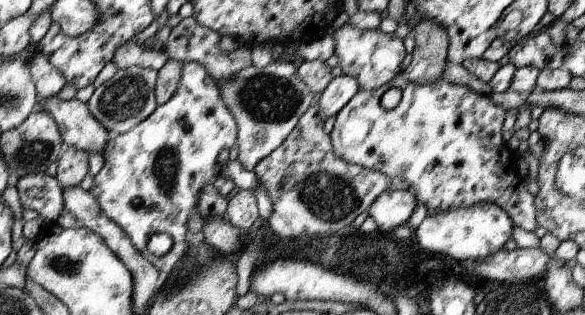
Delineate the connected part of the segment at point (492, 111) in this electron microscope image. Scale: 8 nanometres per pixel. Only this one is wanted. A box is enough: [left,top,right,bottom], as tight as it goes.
[329,73,539,232]

